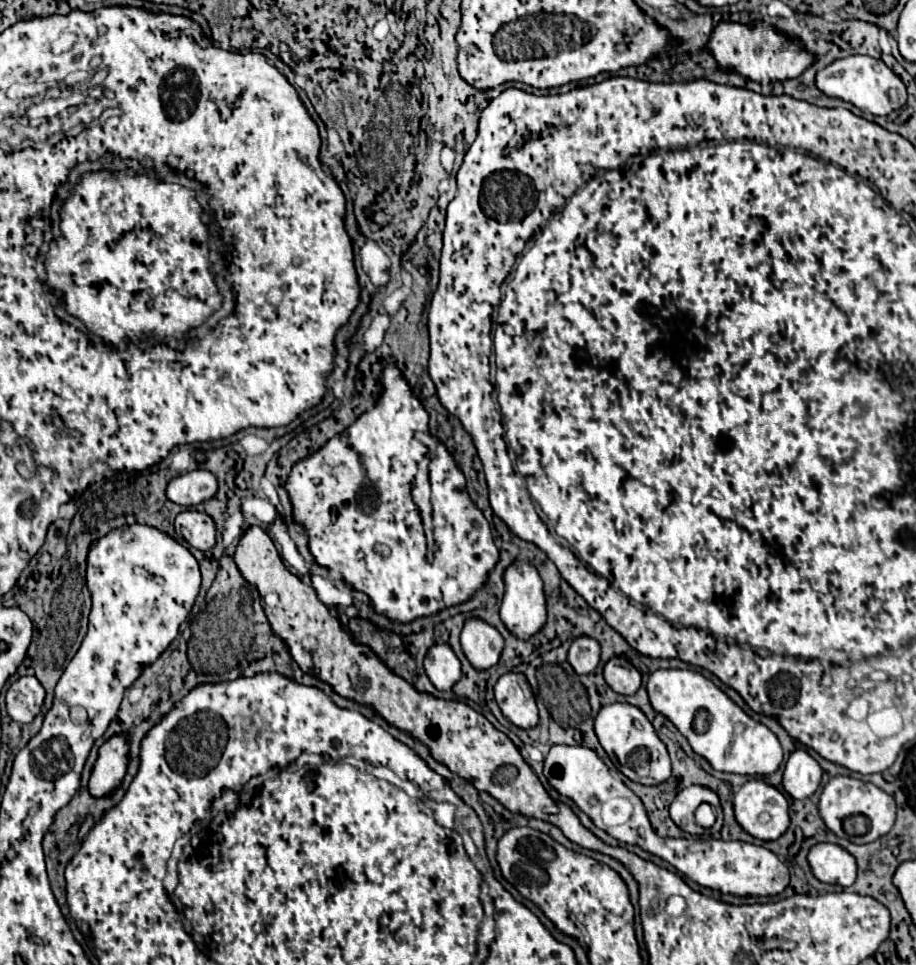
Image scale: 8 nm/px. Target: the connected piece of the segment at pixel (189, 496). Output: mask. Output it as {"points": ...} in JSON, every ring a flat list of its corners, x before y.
{"points":[[191,471,169,481,167,497,177,505,199,505,217,493,217,479,211,471]]}

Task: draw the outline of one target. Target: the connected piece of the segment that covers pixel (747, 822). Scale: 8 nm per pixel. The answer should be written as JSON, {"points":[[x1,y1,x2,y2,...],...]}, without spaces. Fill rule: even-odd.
{"points":[[747,781,733,799,737,823,755,839,775,841,789,827,789,803,765,781]]}

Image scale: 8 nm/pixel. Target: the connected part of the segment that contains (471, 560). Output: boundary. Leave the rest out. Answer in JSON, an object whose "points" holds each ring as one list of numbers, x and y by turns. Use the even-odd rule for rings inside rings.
{"points":[[389,363,381,373,381,393,377,403,359,415,343,435,335,435,335,439,329,439,319,451,315,451,315,455,295,463,285,483,293,505,293,521,309,535,309,551,317,565,337,571,347,585,369,597,375,613,381,613,395,623,411,623,419,617,431,617,447,607,469,601,477,589,487,583,491,569,499,561,499,549,493,543,491,525,475,503,471,503,465,475,443,445,437,447,439,451,431,461,431,471,435,471,435,549,433,559,427,557,421,513,411,499,411,485,417,473,417,461,411,461,411,453,425,451,415,433,427,431,427,427,427,409,419,403,419,397,411,391,411,385,403,379,399,367],[375,543,385,543,391,549,389,557,379,559,373,551]]}

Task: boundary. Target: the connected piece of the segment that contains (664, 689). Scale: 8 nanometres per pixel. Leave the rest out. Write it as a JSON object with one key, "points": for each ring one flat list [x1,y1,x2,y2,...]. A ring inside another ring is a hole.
{"points":[[659,669,649,675,647,693,651,707,659,715,667,717,689,741,691,749,707,759,715,771,765,777,779,769,783,761,783,749,775,733,771,733,759,721,753,721,701,673,691,669]]}

